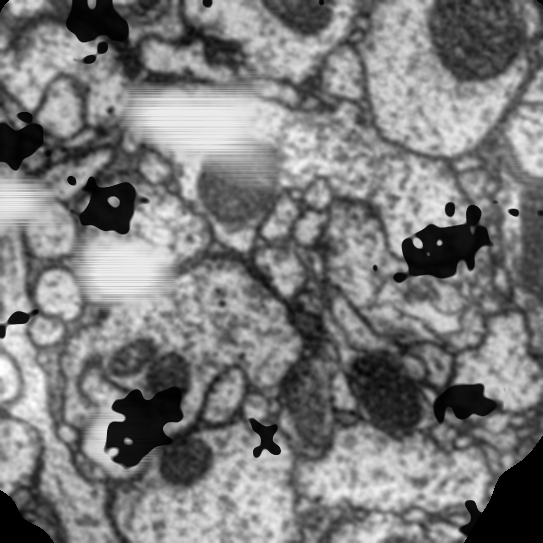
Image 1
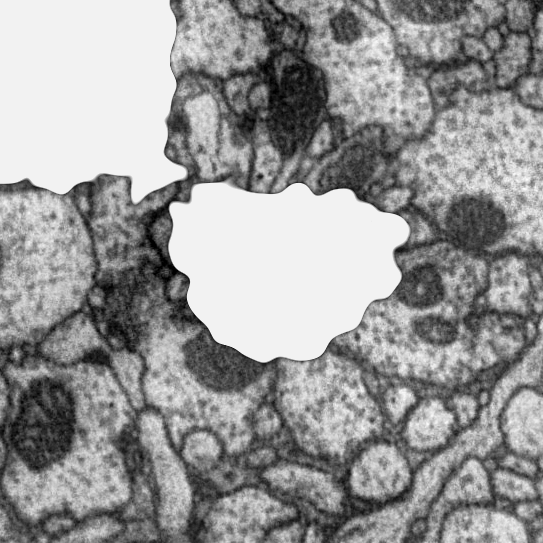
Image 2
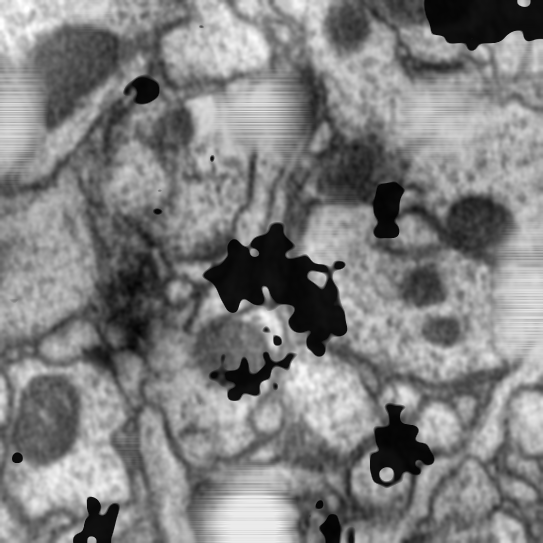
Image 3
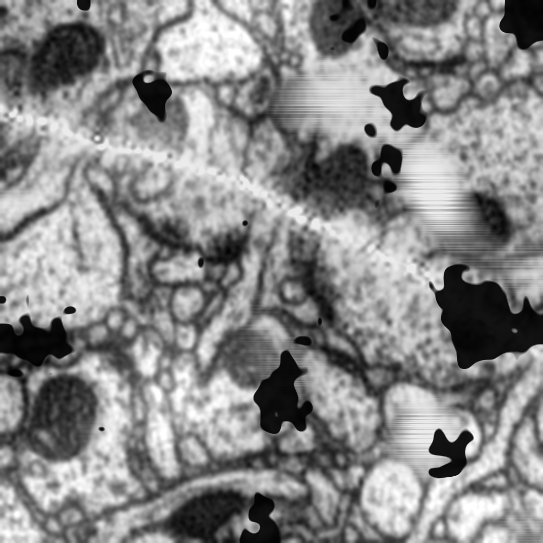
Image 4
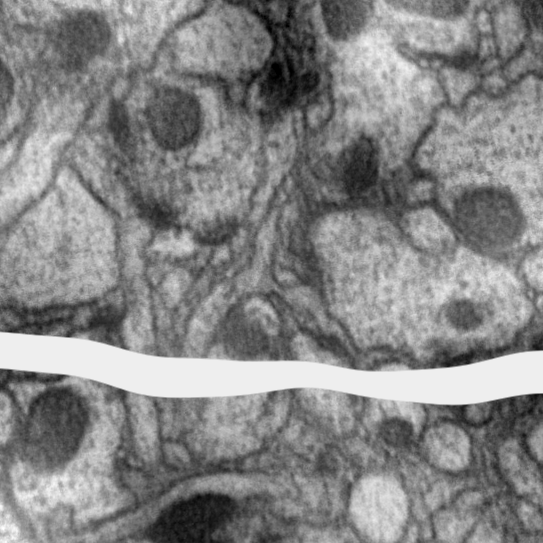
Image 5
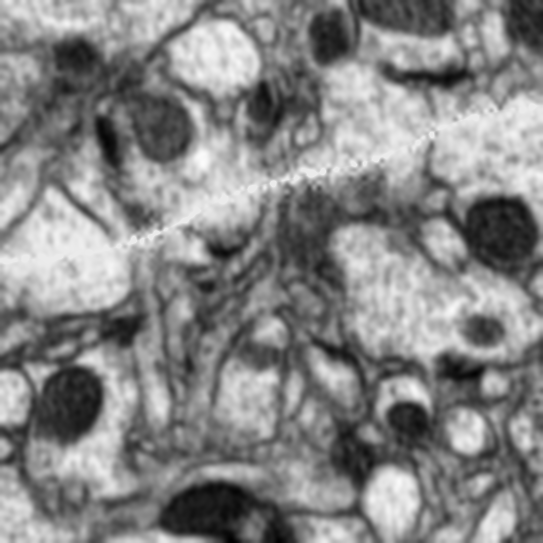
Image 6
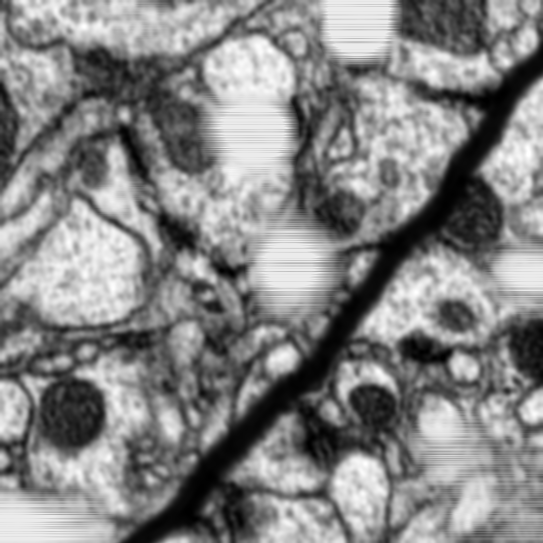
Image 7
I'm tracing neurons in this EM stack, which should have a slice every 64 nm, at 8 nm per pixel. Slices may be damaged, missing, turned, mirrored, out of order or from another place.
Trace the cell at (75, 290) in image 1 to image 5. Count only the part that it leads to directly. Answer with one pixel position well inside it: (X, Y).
(448, 445)

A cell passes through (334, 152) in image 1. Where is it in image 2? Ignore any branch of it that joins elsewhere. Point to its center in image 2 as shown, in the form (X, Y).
(209, 375)

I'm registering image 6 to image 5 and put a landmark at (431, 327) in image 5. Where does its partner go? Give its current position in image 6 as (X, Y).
(442, 341)

